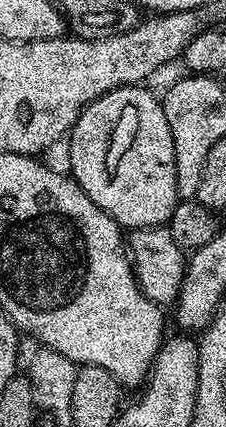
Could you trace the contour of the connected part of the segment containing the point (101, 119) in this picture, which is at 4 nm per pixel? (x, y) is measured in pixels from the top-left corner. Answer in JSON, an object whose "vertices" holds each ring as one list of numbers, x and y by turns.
{"vertices":[[123,85,119,89,114,89,105,95,101,95,96,101,89,102,79,113,79,118,75,120,75,125,69,131,69,140,66,142,66,145,68,144,67,157,71,160,70,176,83,188,85,195,89,195,89,199,93,199,93,203,97,203,97,207,101,207,101,211,108,213,120,227,127,231,166,226,170,222,176,205,181,200,177,191,177,171,175,170,175,156,173,155,173,137,169,135,169,123,165,123,163,102,158,96,154,97,149,90,143,88,147,87]]}

